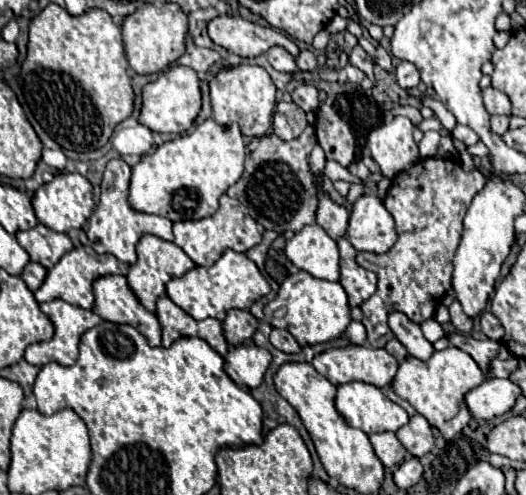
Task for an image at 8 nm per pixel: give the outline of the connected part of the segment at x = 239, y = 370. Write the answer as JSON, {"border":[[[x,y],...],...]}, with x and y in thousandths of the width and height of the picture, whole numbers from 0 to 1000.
{"border":[[[456,693],[437,701],[426,721],[426,749],[456,782],[483,786],[498,774],[498,762],[513,737],[513,713],[483,693]]]}

